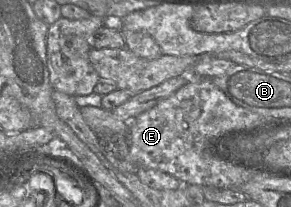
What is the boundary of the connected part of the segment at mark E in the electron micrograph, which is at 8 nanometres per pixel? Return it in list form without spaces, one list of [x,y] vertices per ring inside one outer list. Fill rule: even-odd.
[[[201,78],[196,82],[187,83],[186,85],[178,89],[171,96],[162,100],[153,108],[139,114],[138,116],[136,116],[134,119],[132,119],[127,123],[128,124],[128,154],[125,159],[120,161],[126,162],[128,171],[136,172],[136,170],[139,168],[157,169],[174,176],[181,182],[182,185],[199,185],[199,186],[206,186],[206,187],[216,187],[220,189],[237,189],[237,190],[240,190],[240,187],[254,175],[254,173],[242,167],[232,165],[228,162],[225,162],[223,160],[220,160],[218,158],[211,156],[208,151],[208,147],[213,139],[215,139],[217,136],[219,136],[221,133],[227,130],[251,128],[262,122],[273,119],[273,117],[263,116],[258,113],[247,110],[241,106],[236,105],[210,79],[211,78]]]

